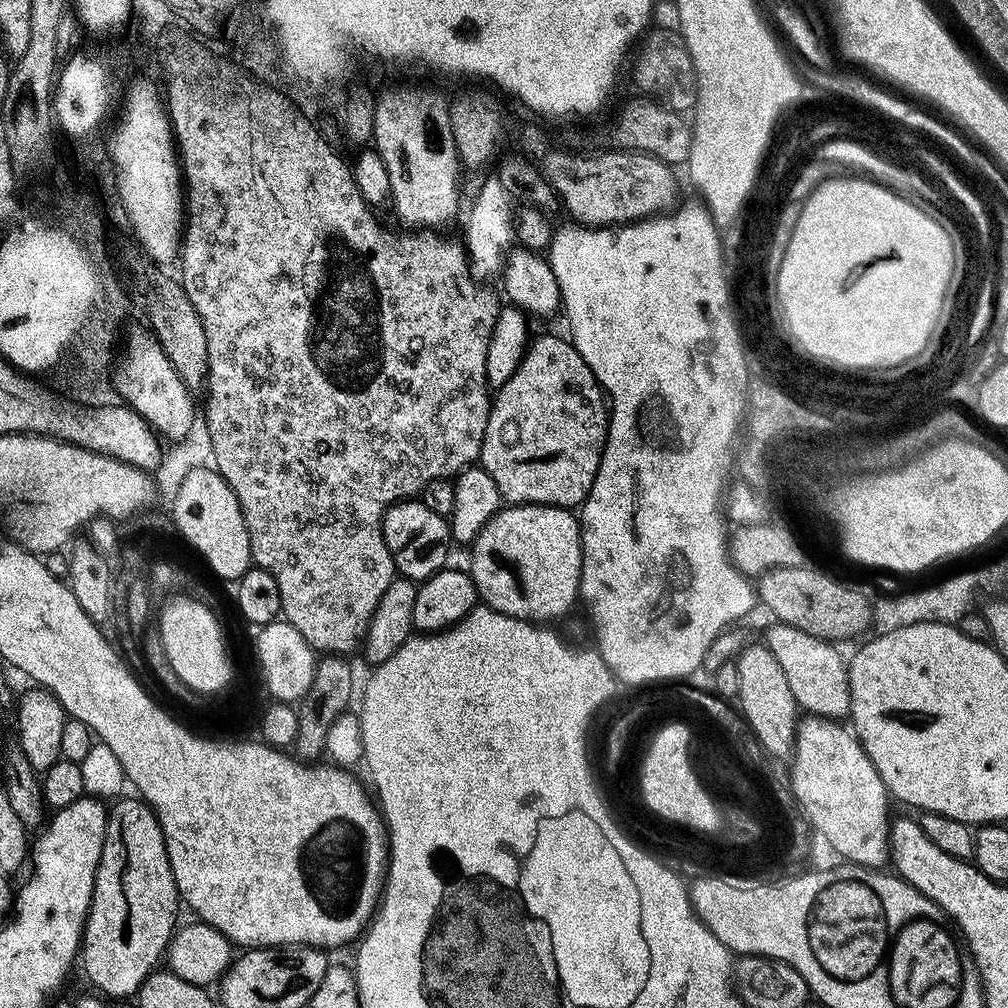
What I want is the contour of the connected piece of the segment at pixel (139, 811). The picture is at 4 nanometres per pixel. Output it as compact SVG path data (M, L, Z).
M139 798L124 799L117 799L108 813L92 904L82 925L84 972L93 989L113 1001L135 997L145 978L157 971L178 924L176 907L182 904L156 813Z

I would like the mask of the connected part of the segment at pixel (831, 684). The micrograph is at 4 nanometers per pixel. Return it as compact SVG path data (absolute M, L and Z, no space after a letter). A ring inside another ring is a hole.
M779 622L767 630L764 642L782 665L786 680L797 705L813 717L833 720L845 719L850 713L850 694L848 668L845 657L841 657L837 648L829 641L814 638L805 631L798 630L789 624Z

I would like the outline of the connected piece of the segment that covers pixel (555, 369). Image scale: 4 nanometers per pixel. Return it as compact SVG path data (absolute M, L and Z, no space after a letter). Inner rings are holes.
M540 336L537 340L535 337L529 343L518 370L514 370L514 374L510 378L510 382L506 382L506 386L498 389L488 410L486 434L482 442L478 464L479 467L486 470L486 474L490 474L490 478L494 478L494 486L498 486L501 501L507 502L509 505L549 504L555 508L569 510L583 505L584 499L587 498L588 491L591 490L592 483L596 477L596 471L600 465L600 455L604 453L604 440L608 436L608 417L610 415L609 409L606 407L605 393L602 391L600 383L594 378L590 366L586 366L582 354L578 354L578 350L573 346L571 339L561 336Z

